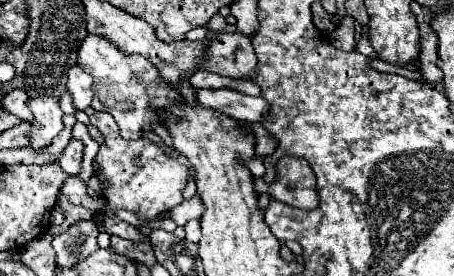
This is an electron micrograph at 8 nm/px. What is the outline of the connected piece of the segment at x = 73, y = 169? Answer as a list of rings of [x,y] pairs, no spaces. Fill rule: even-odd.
[[[76,139],[70,141],[70,145],[66,147],[66,151],[60,157],[60,167],[64,169],[64,173],[68,177],[76,177],[80,173],[80,163],[82,163],[82,155],[84,155],[84,145]]]

